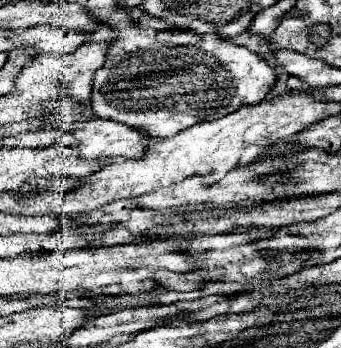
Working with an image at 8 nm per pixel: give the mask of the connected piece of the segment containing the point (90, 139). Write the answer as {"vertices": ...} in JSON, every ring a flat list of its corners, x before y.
{"vertices":[[94,117,94,121,78,121,78,125,74,125,72,137,78,141,76,149,78,153,82,153,82,161,114,161,118,157,142,157,148,145,148,137,144,137,136,129,98,117]]}

